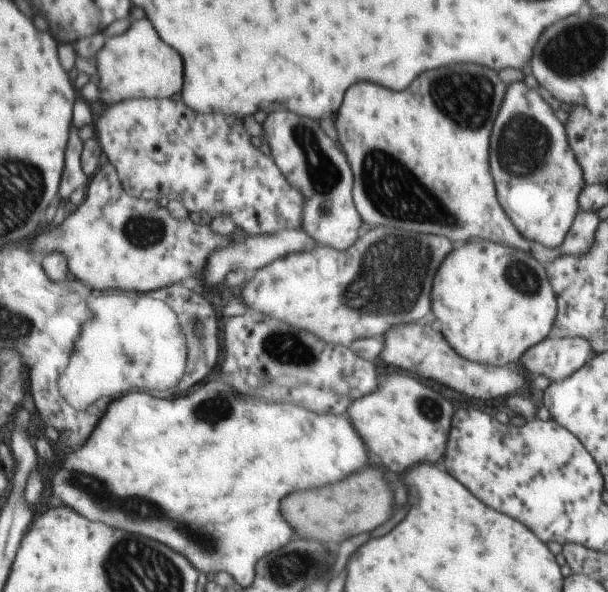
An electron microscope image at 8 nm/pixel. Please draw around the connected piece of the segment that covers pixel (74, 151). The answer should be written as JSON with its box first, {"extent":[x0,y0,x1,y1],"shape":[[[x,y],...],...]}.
{"extent":[59,128,89,200],"shape":[[[71,128],[69,142],[67,142],[67,148],[65,148],[65,168],[63,168],[61,184],[59,184],[59,196],[67,198],[67,200],[74,190],[81,187],[87,188],[87,184],[89,184],[89,179],[82,169],[81,150],[83,150],[83,142],[77,136],[77,132]]]}

